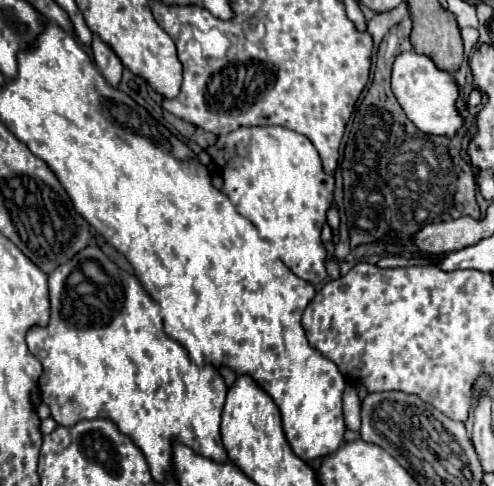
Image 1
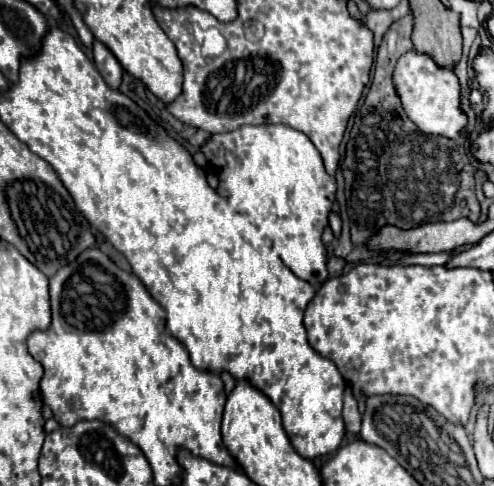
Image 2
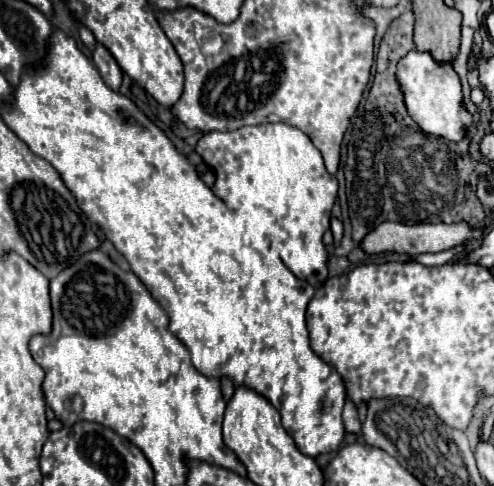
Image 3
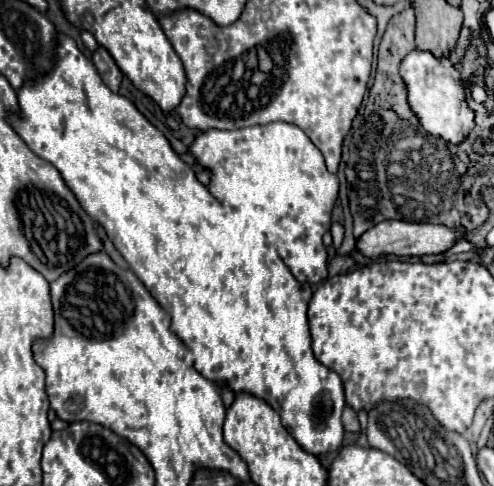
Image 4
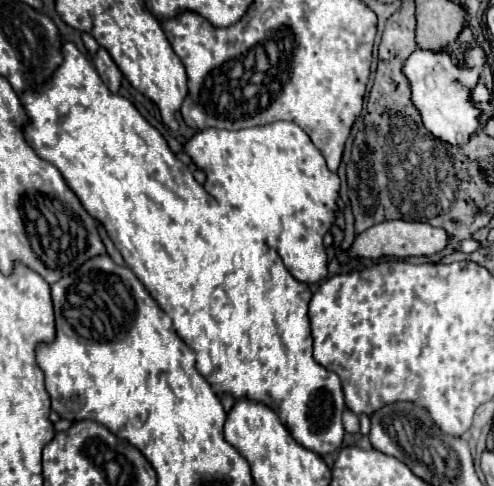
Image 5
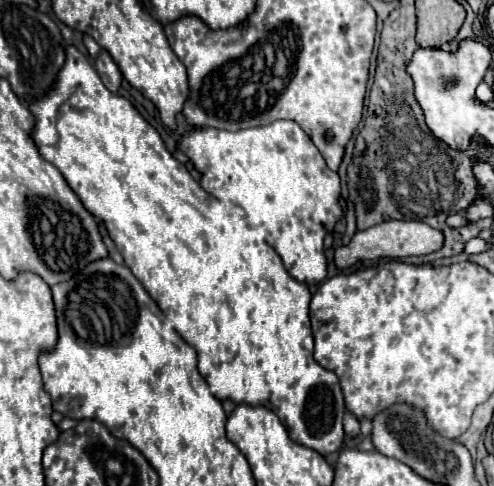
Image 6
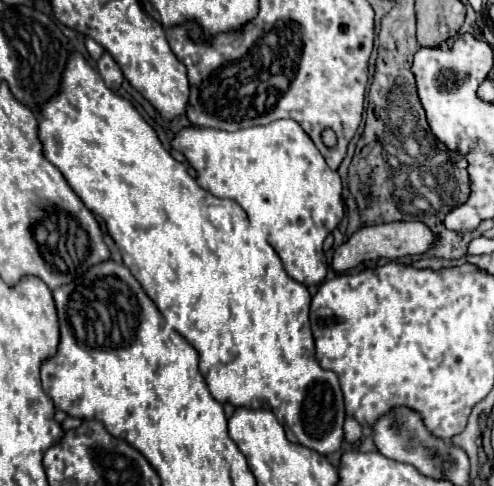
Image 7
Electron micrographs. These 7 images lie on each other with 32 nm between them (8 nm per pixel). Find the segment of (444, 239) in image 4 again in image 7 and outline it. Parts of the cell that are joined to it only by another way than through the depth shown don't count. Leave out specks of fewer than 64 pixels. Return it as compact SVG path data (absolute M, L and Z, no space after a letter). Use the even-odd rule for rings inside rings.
M388 222L388 224L378 224L378 226L368 226L338 246L334 250L334 260L332 266L336 272L344 272L354 268L356 264L364 260L378 260L378 258L404 258L404 256L414 256L414 254L424 254L428 252L434 244L438 242L438 236L420 222Z

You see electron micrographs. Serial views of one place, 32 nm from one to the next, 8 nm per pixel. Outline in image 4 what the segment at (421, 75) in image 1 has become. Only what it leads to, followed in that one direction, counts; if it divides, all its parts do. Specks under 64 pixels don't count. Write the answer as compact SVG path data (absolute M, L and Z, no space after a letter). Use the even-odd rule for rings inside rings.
M412 50L400 64L400 76L408 90L408 104L412 112L416 112L422 128L446 142L460 144L474 128L474 112L466 104L464 76L452 66L452 62L448 58L434 58L430 52Z

